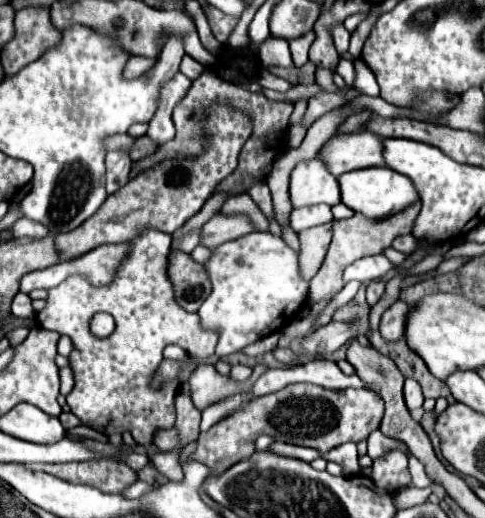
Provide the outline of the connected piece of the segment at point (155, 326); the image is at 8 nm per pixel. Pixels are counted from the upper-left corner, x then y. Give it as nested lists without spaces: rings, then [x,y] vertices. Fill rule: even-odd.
[[[143,231],[135,241],[131,241],[131,255],[125,265],[117,271],[117,277],[111,285],[93,289],[85,279],[71,277],[61,283],[61,287],[51,289],[47,297],[47,307],[37,313],[37,321],[45,329],[53,329],[61,335],[67,335],[73,343],[73,351],[69,355],[69,365],[75,375],[75,385],[67,395],[67,405],[71,413],[75,413],[85,425],[91,429],[111,435],[129,431],[139,445],[151,445],[153,433],[159,429],[171,429],[175,425],[175,395],[179,393],[177,381],[167,381],[159,389],[153,389],[151,381],[163,361],[165,345],[179,345],[187,351],[187,355],[197,359],[207,359],[215,353],[217,335],[211,331],[203,331],[199,327],[199,315],[187,313],[175,301],[173,285],[167,277],[167,257],[171,253],[171,235],[161,231]],[[99,311],[111,313],[115,319],[115,331],[109,337],[95,337],[89,329],[91,317]]]

